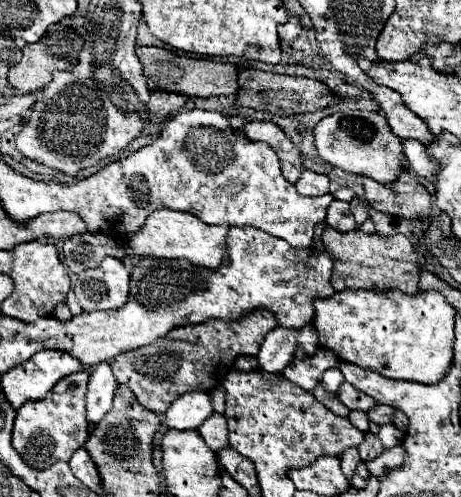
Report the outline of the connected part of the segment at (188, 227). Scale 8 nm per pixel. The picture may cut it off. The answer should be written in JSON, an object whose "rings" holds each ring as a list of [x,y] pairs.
{"rings":[[[156,209],[148,215],[144,225],[132,233],[126,243],[126,255],[150,255],[160,259],[188,259],[206,269],[214,269],[222,263],[226,255],[226,231],[228,225],[206,225],[204,221],[196,219],[192,213],[182,213],[174,209]]]}

